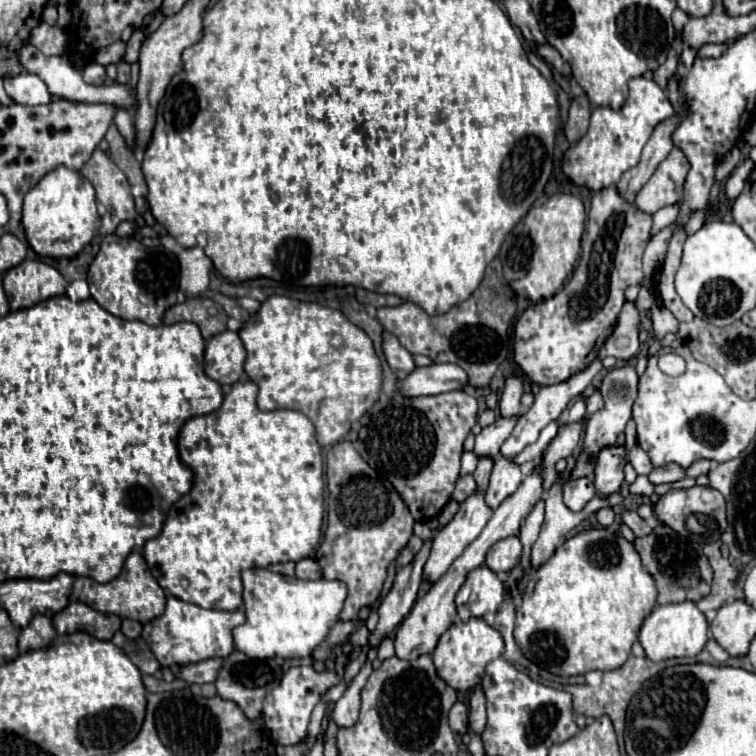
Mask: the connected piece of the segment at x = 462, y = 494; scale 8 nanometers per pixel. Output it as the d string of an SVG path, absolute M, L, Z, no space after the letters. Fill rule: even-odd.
M467 474L467 476L459 478L459 482L455 486L455 492L453 492L453 498L459 500L459 502L463 502L465 498L469 498L475 492L477 492L477 482L475 482L475 478L471 474Z

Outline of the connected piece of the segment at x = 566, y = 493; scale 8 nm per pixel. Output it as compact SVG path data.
M591 478L569 480L563 486L563 502L571 512L581 512L593 498L595 498L595 484Z

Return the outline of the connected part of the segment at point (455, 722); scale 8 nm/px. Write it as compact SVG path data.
M455 702L451 712L449 712L449 726L453 728L453 732L457 734L465 734L469 730L469 720L467 720L469 708L463 702Z

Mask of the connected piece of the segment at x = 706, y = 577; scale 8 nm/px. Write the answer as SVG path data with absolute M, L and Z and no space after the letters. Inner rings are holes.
M659 524L653 530L653 534L645 536L645 538L637 538L633 544L643 560L643 566L653 574L653 578L657 582L657 590L659 590L657 602L659 604L681 602L681 600L699 602L701 598L705 598L709 594L713 570L699 544L685 540L683 536L679 536L669 526L663 526L663 524Z

